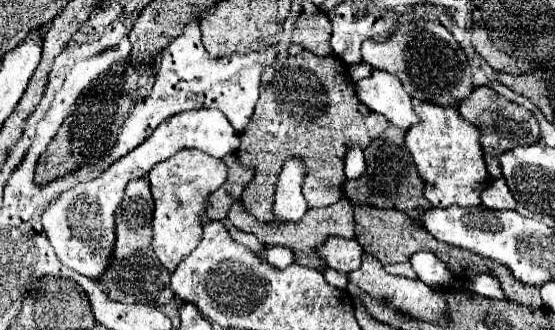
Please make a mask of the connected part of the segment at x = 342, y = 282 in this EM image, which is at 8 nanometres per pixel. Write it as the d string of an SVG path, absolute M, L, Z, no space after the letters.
M326 269L324 271L324 279L332 285L332 287L338 287L338 289L346 289L348 285L348 277L344 273L336 273L334 269Z

